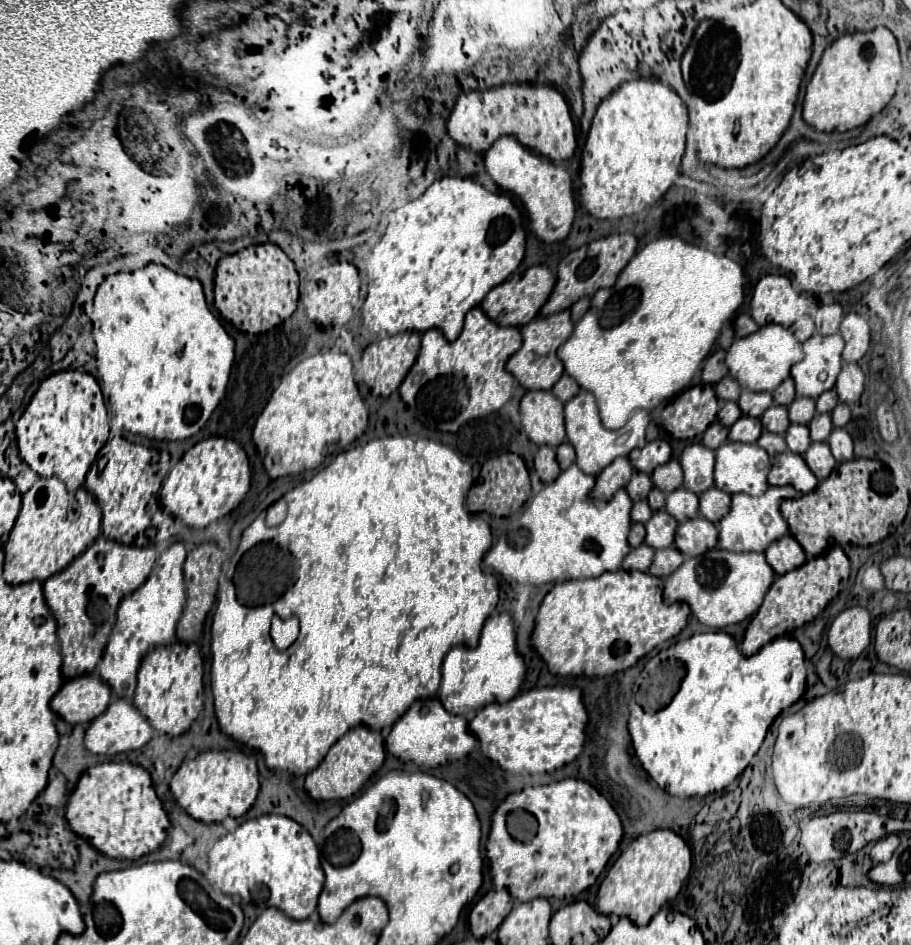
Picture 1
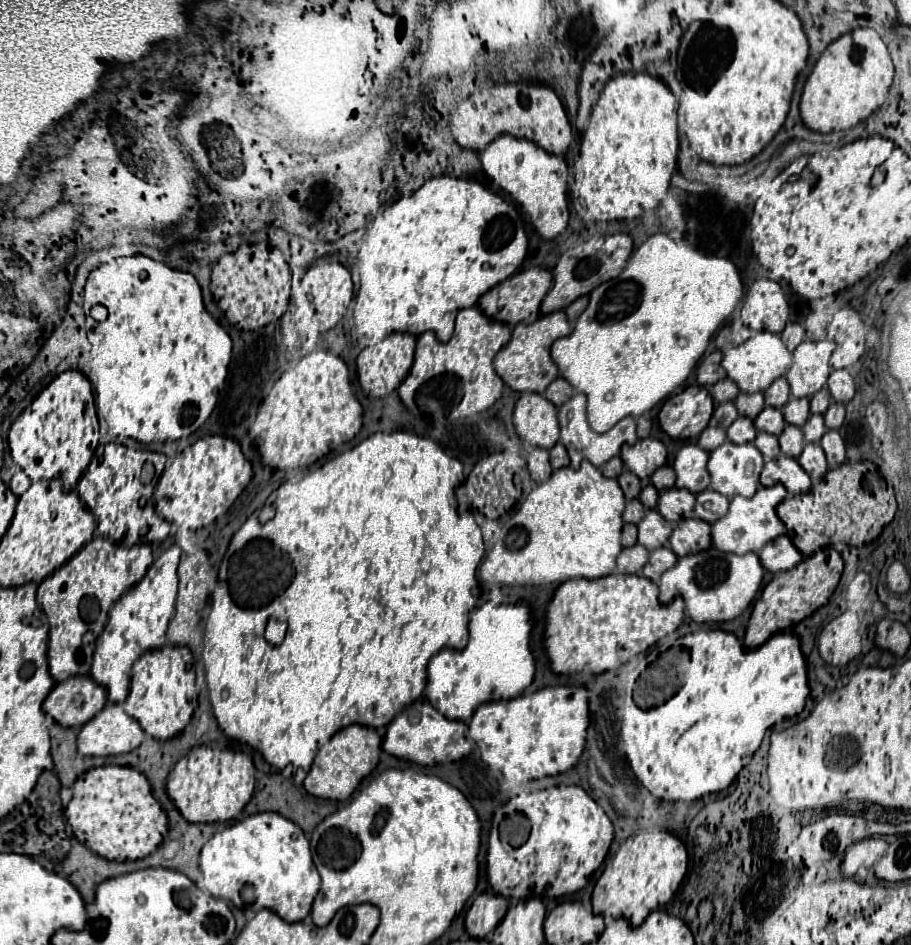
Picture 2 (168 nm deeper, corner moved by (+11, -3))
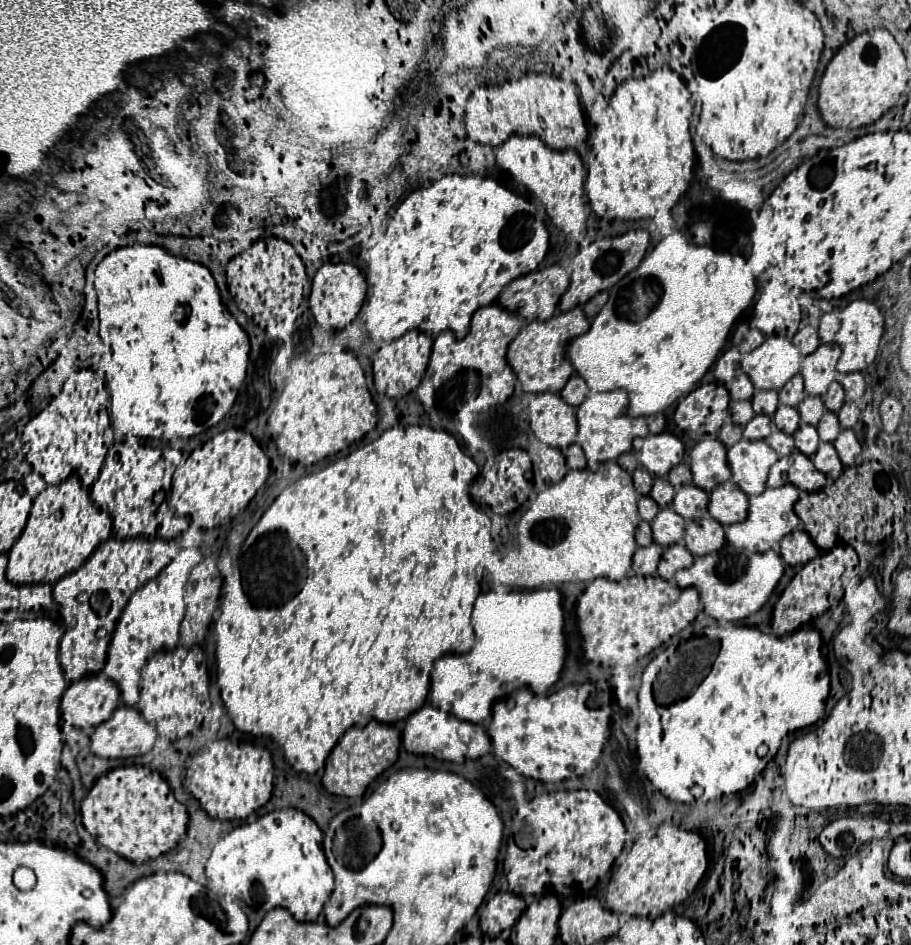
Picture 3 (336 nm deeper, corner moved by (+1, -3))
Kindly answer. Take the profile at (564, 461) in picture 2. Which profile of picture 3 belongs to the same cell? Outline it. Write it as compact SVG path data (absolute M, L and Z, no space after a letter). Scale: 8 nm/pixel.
M576 442L570 444L570 446L564 450L564 456L566 456L566 466L568 466L568 468L586 468L584 452L582 452L582 448L580 448Z

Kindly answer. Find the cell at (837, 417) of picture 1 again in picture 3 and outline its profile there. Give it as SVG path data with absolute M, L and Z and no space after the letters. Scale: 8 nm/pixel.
M846 400L846 402L844 402L844 406L842 406L840 410L838 410L838 420L840 420L840 428L852 428L852 426L856 424L856 420L858 420L858 414L860 414L858 406L856 406L854 402Z

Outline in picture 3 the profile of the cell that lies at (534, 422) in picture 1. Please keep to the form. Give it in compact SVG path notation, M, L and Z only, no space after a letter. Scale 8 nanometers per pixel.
M542 392L532 398L528 408L530 430L534 436L554 448L564 450L576 436L576 410L558 394Z

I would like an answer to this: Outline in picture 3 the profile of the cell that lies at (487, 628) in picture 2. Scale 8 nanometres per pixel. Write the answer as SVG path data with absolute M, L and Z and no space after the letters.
M556 588L518 590L494 598L478 598L472 612L476 644L466 654L438 658L432 670L430 704L466 722L484 722L492 704L520 686L537 695L547 694L564 666L564 616Z

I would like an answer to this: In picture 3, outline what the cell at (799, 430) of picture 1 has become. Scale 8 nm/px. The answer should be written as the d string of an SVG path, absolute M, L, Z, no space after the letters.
M800 424L798 430L794 432L794 442L796 442L796 448L806 454L806 456L812 456L814 450L818 448L818 432L814 426L810 424Z

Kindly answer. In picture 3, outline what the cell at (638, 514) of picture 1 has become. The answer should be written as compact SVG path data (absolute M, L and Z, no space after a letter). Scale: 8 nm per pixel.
M640 496L640 500L638 500L638 514L640 514L642 520L652 522L652 518L654 518L658 512L660 512L660 508L658 508L658 504L656 504L650 496Z

